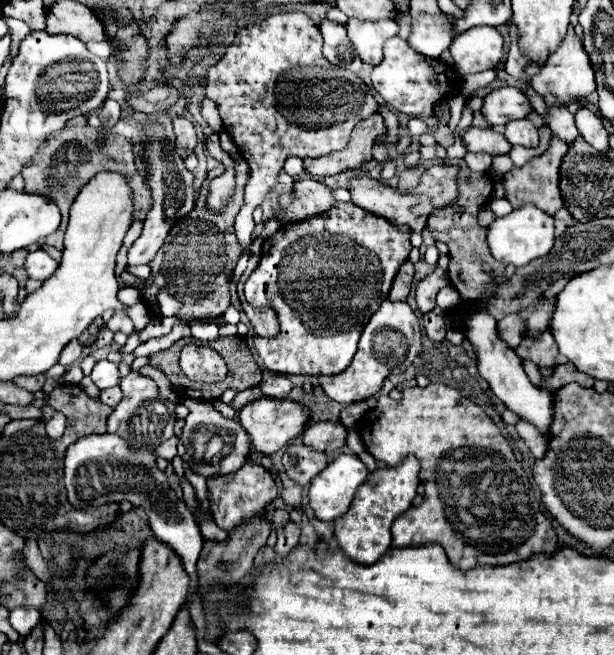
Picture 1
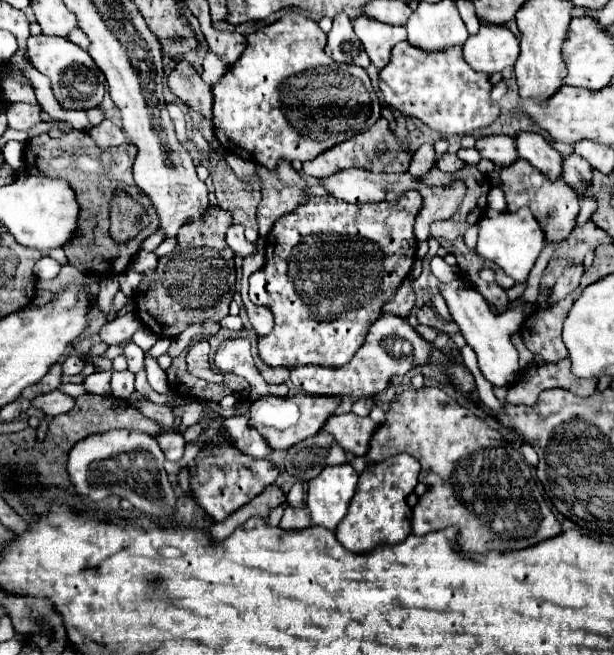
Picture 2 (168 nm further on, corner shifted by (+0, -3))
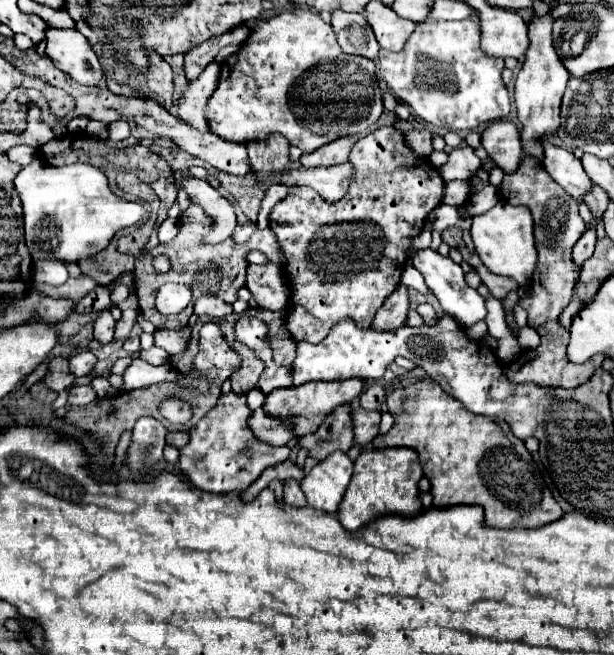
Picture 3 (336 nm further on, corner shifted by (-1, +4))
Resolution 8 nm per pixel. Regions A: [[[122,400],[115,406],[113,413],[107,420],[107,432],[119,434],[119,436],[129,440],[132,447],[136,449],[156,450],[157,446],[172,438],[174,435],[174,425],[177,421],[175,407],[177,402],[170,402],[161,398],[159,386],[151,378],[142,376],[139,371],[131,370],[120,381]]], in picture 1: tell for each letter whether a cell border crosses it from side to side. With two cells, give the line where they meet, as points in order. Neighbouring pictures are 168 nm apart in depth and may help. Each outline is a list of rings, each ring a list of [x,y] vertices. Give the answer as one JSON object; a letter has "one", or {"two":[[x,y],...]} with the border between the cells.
{"A":"one"}

